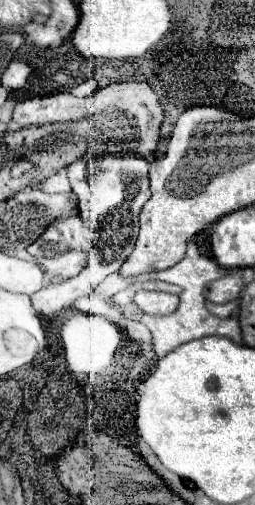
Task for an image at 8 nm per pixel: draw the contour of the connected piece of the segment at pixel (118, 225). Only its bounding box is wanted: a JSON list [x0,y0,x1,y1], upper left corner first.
[69,155,149,271]

